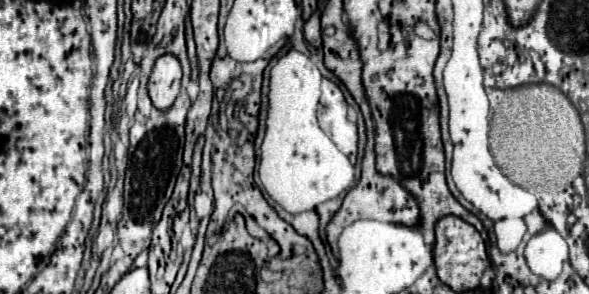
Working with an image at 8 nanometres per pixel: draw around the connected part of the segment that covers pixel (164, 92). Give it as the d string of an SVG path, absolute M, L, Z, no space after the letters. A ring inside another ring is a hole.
M164 54L156 60L150 80L148 80L148 92L156 108L168 110L178 92L180 92L180 80L182 80L182 68L174 54Z

